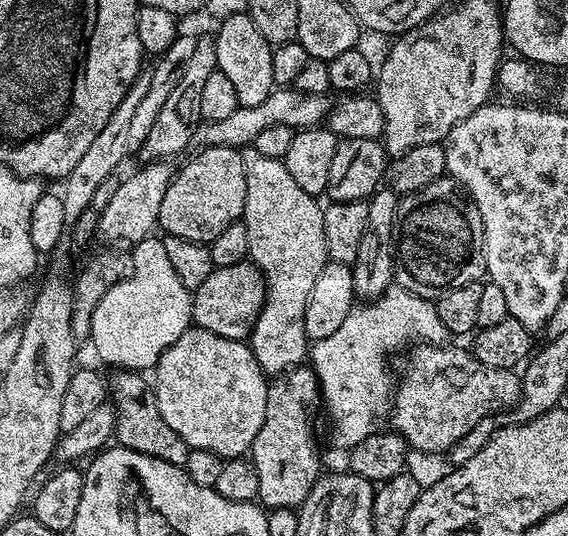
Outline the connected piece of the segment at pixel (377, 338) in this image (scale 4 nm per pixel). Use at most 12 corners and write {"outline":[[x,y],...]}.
{"outline":[[391,284],[310,348],[341,450],[387,417],[388,355],[445,343],[435,301]]}

